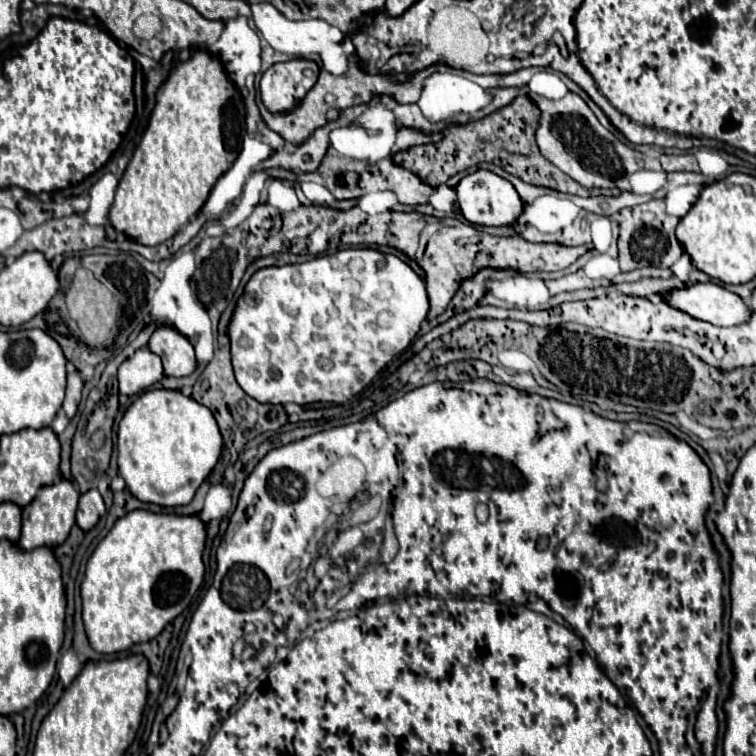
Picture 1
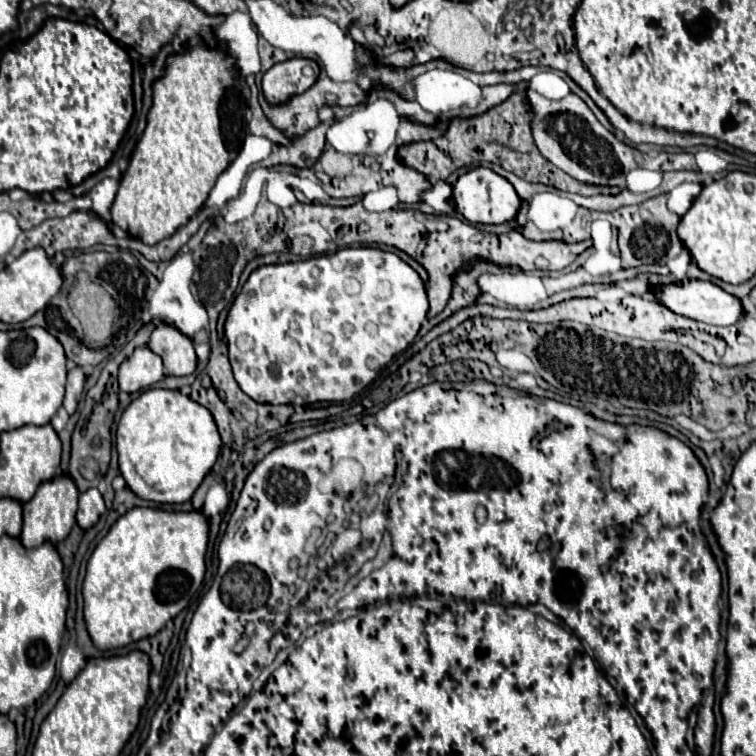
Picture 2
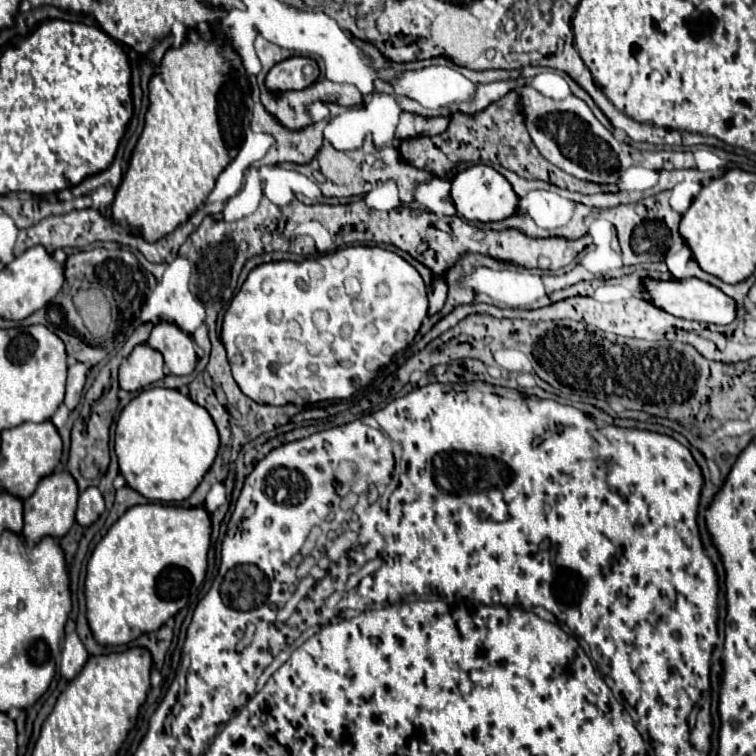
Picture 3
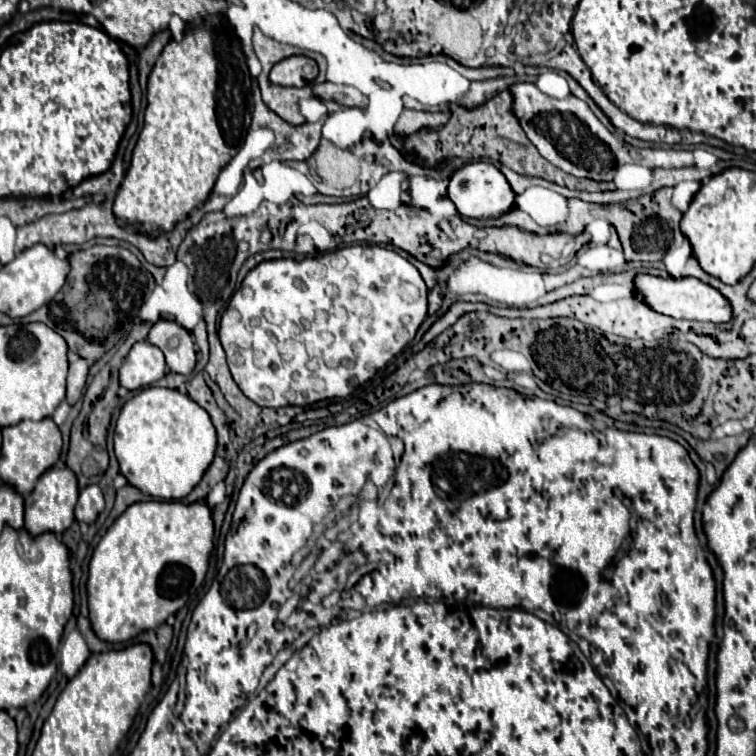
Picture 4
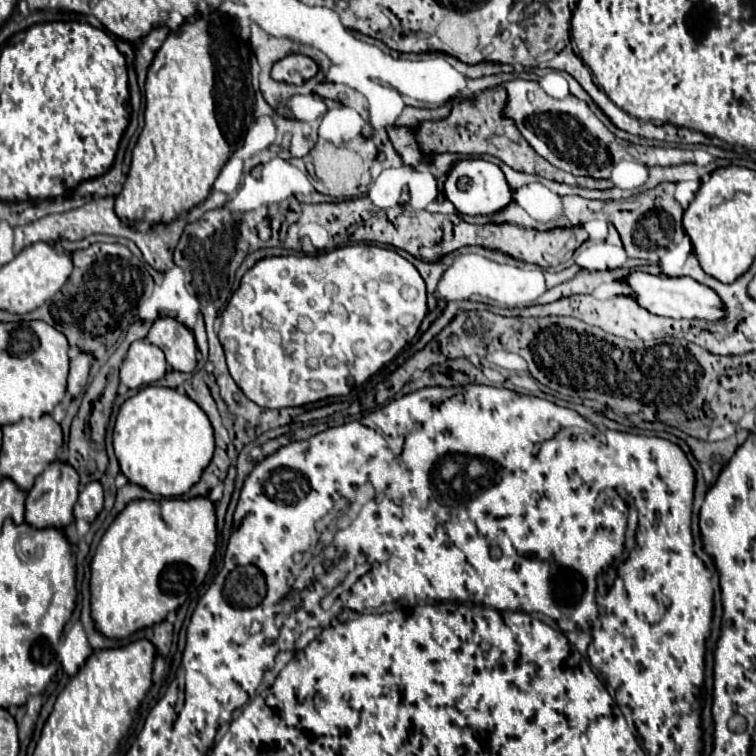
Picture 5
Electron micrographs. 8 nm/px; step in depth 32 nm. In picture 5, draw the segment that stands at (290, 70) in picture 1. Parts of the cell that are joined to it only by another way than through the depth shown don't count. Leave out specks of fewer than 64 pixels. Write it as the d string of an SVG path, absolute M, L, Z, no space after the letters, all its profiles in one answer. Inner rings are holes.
M288 54L282 60L278 60L272 68L272 78L290 82L290 84L302 84L308 78L316 76L318 64L302 54Z

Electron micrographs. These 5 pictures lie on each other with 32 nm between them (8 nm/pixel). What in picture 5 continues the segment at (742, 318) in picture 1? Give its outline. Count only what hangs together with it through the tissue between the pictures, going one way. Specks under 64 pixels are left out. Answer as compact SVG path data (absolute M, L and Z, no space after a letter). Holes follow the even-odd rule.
M630 272L622 278L622 284L630 288L630 294L636 302L652 314L668 316L668 318L704 318L704 320L720 320L724 316L720 298L708 286L698 284L692 278L670 278L670 276L654 276L646 272Z

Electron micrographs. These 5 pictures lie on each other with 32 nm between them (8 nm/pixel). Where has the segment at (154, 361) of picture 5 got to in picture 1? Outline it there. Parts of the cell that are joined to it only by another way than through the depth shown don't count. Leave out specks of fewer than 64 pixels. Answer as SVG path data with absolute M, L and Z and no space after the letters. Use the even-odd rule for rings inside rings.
M146 346L136 350L134 356L124 360L118 368L118 382L120 382L120 392L122 394L138 394L154 386L160 378L164 376L162 372L162 360L154 356Z

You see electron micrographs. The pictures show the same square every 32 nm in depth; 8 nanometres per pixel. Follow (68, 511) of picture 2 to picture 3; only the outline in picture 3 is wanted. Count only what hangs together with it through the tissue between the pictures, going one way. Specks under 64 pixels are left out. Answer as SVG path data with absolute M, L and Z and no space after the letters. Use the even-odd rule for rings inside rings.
M58 468L52 474L44 476L38 482L36 492L24 500L24 530L22 532L28 544L36 544L42 536L54 536L54 538L64 536L74 524L76 500L78 500L78 486L74 476L70 476L66 468Z

